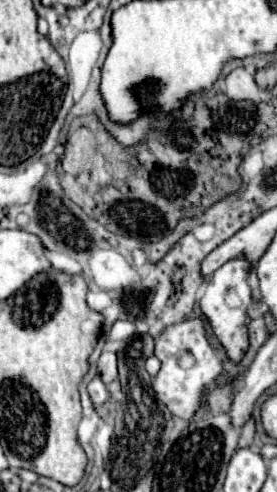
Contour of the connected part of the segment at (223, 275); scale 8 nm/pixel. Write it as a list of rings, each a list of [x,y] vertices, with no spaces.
[[[243,258],[229,260],[207,280],[207,290],[205,290],[203,298],[199,300],[201,312],[211,326],[211,332],[215,334],[217,342],[223,346],[227,358],[233,364],[241,364],[241,360],[249,348],[247,324],[249,324],[249,308],[253,304],[253,292],[251,292],[251,286],[247,280],[249,280],[251,270],[253,270],[251,264]]]

